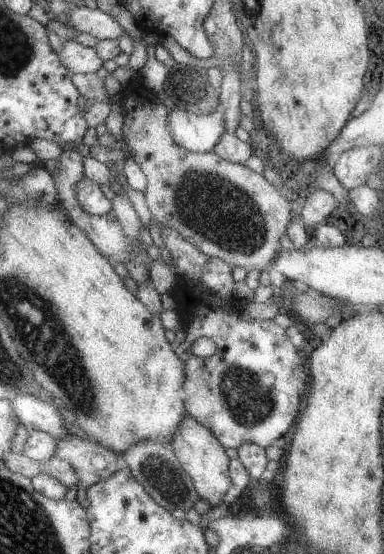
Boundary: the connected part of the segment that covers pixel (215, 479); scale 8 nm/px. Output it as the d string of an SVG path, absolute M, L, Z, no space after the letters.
M188 416L180 423L180 427L170 439L170 445L173 454L177 457L179 467L191 477L199 499L205 499L205 503L209 503L211 507L224 505L222 497L231 485L231 479L228 469L230 460L225 455L226 449L221 446L221 443L203 425Z

